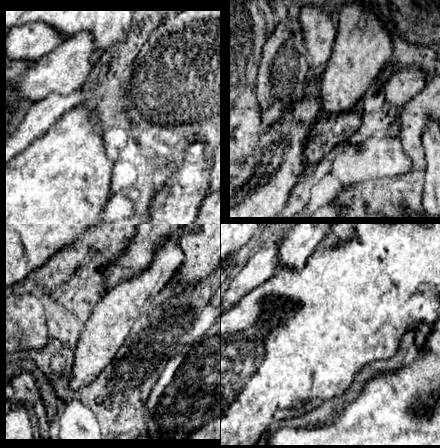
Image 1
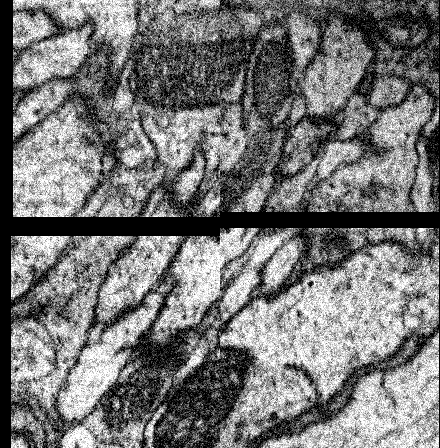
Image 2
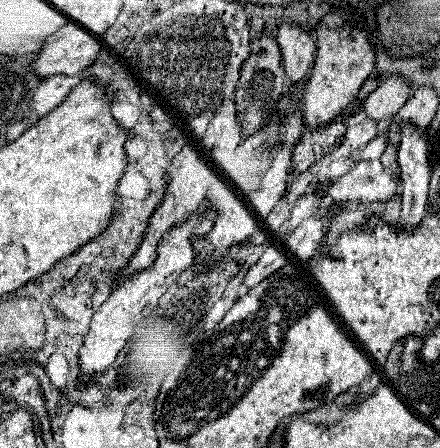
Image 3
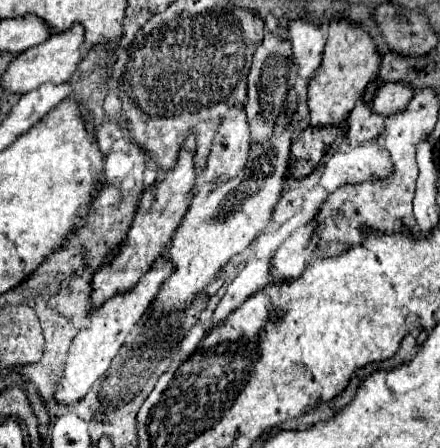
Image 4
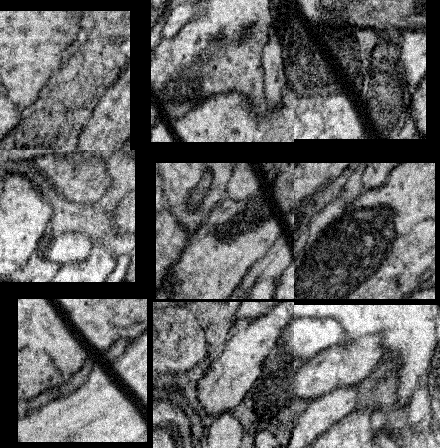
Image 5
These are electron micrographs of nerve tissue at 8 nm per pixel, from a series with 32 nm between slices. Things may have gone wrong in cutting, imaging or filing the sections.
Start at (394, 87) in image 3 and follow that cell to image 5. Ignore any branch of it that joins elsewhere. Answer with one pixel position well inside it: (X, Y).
(72, 247)

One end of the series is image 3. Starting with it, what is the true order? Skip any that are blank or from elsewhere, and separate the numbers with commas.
3, 1, 4, 2, 5

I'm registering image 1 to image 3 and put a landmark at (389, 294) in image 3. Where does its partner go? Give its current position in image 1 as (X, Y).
(405, 276)

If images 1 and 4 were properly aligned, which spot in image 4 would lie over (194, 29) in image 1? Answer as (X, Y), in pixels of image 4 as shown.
(189, 18)

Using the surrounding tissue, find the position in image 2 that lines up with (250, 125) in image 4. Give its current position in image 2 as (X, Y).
(248, 113)

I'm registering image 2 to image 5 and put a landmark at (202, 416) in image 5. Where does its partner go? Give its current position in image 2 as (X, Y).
(53, 428)

